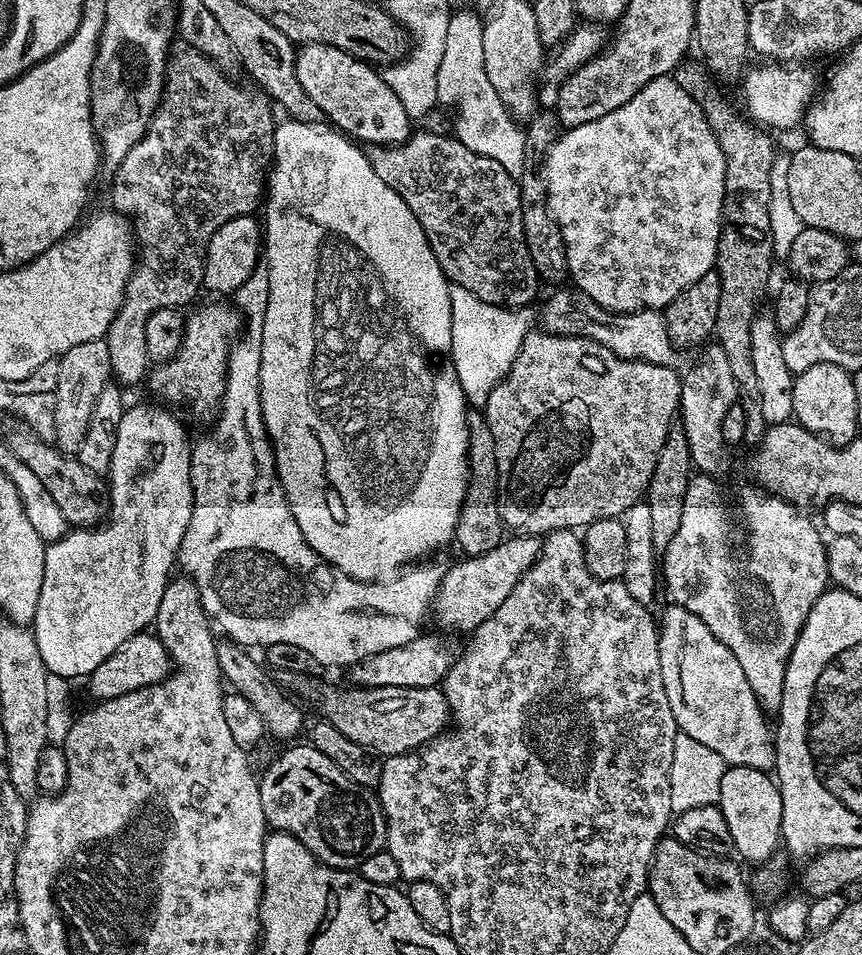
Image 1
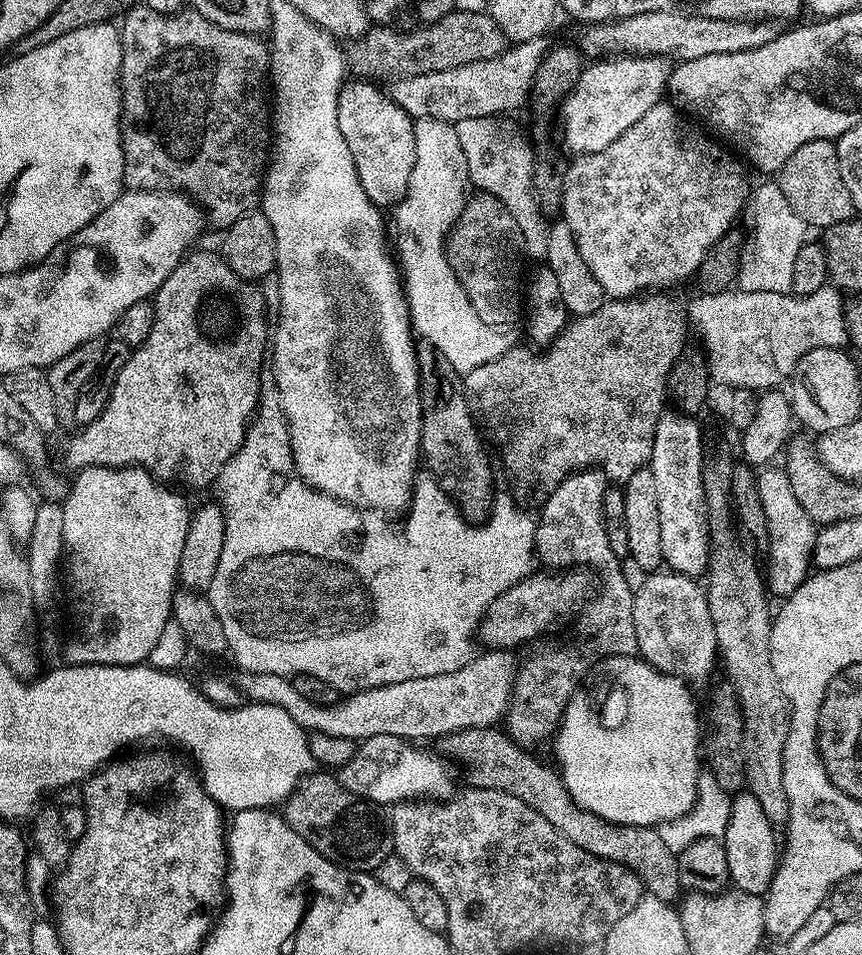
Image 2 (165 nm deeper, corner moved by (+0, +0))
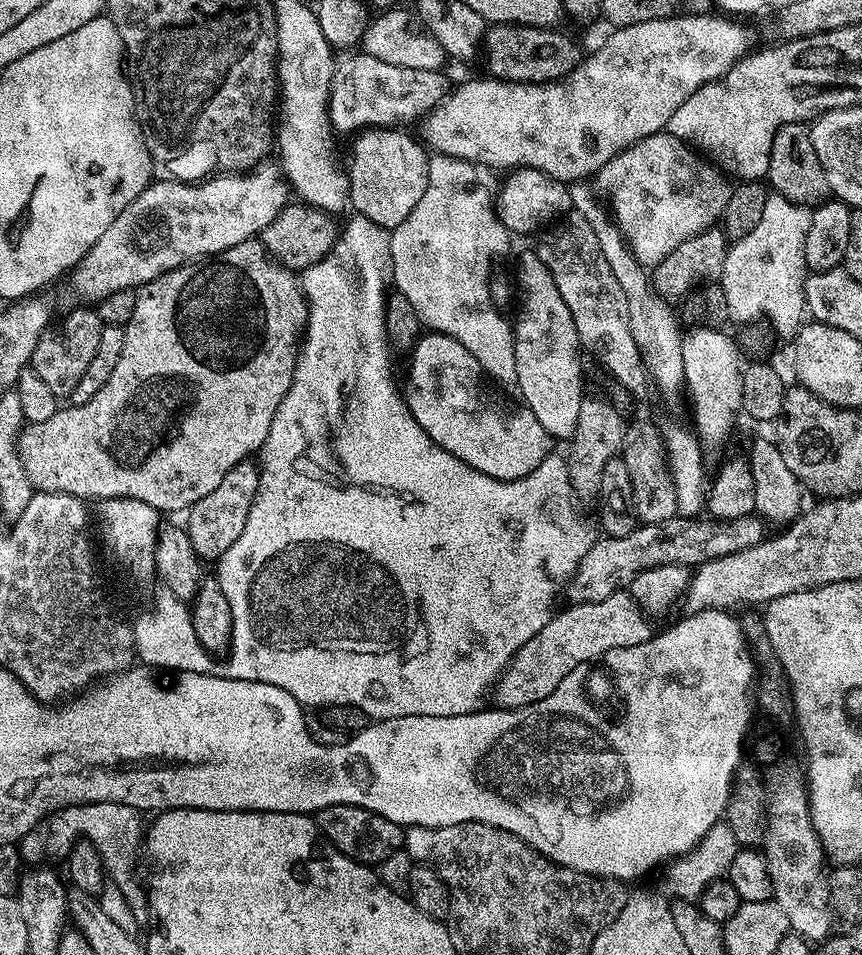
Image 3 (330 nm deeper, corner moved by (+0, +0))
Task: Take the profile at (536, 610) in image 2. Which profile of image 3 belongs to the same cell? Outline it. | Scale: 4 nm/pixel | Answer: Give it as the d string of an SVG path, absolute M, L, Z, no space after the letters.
M756 514L725 521L675 515L665 524L640 524L626 538L601 535L590 550L586 550L586 558L582 558L578 570L568 581L567 599L573 604L598 602L631 585L632 577L655 564L699 566L708 560L726 558L726 554L738 554L738 550L750 550L750 546L758 546L758 542L766 538L764 527L765 521Z

